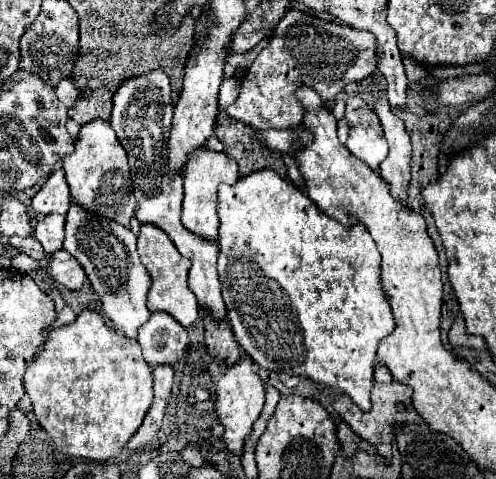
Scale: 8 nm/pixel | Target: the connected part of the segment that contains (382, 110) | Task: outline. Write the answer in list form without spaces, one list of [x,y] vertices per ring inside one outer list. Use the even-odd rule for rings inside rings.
[[[376,90],[376,114],[384,126],[386,140],[390,144],[390,152],[386,160],[380,164],[380,178],[390,186],[390,192],[398,202],[408,204],[408,182],[410,182],[410,136],[404,128],[404,122],[390,112],[388,98],[382,90]]]

